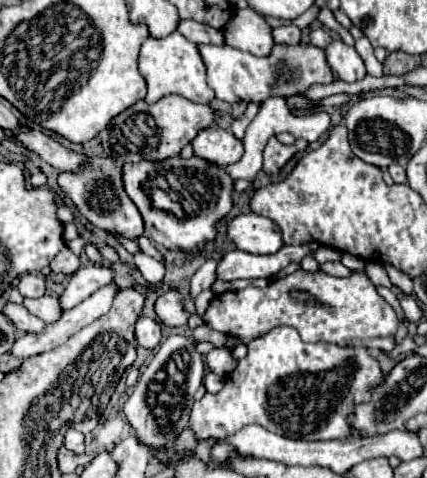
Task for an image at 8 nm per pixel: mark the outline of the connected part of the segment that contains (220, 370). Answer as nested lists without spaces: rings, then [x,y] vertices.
[[[214,348],[212,352],[206,354],[206,364],[208,364],[208,370],[218,374],[218,376],[226,376],[228,372],[232,372],[232,368],[236,366],[236,360],[232,358],[230,350],[224,350],[224,348]]]

